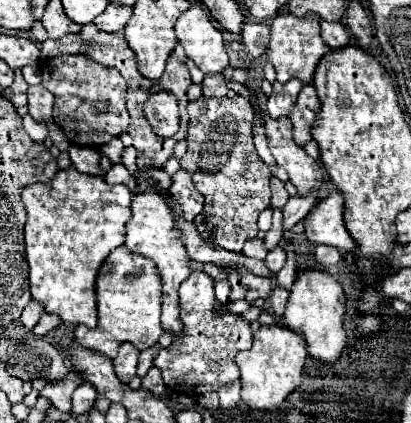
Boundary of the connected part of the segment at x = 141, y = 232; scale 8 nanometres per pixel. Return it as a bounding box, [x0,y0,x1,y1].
[126,190,190,336]

